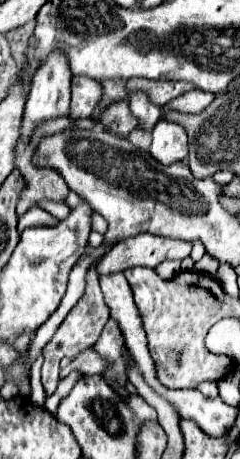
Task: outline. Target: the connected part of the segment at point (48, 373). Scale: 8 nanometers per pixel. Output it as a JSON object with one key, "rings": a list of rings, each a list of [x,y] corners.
{"rings":[[[93,265],[89,271],[87,271],[87,287],[85,287],[85,293],[83,297],[77,301],[77,305],[69,311],[67,319],[61,323],[61,327],[55,331],[53,339],[43,347],[43,357],[45,357],[45,363],[43,363],[43,377],[45,377],[45,393],[47,395],[53,395],[55,389],[57,389],[57,383],[59,383],[59,361],[63,357],[69,357],[73,359],[77,353],[79,353],[79,347],[89,347],[93,345],[107,319],[109,319],[109,307],[105,305],[103,301],[103,293],[99,289],[99,277],[97,277],[97,271],[95,271],[97,265]]]}

